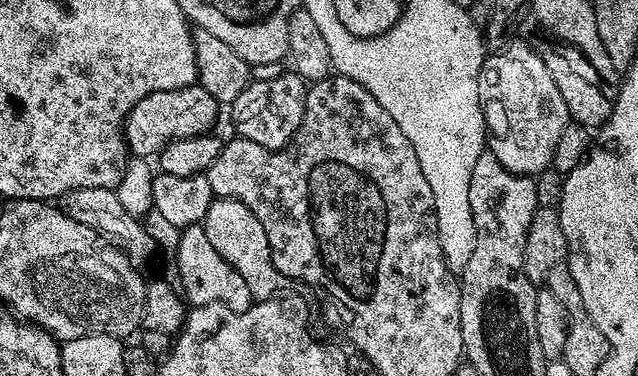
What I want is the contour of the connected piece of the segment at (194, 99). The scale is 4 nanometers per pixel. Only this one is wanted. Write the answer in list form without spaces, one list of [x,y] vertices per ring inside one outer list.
[[[199,83],[191,84],[178,90],[162,90],[151,92],[130,110],[128,119],[124,121],[124,139],[131,155],[155,157],[170,142],[178,138],[201,136],[209,131],[208,128],[216,120],[218,105]]]

